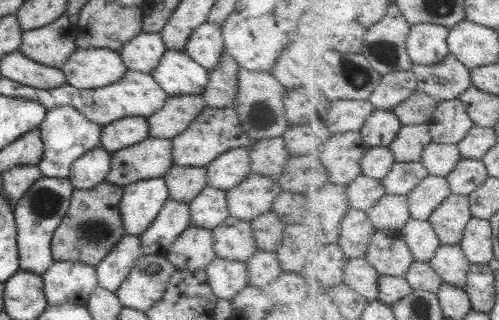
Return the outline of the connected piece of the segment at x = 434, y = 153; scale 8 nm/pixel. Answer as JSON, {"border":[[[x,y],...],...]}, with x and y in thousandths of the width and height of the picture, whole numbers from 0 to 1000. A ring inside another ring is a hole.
{"border":[[[868,441],[854,456],[844,506],[856,522],[864,547],[900,550],[908,528],[926,503],[918,453],[880,450]]]}

